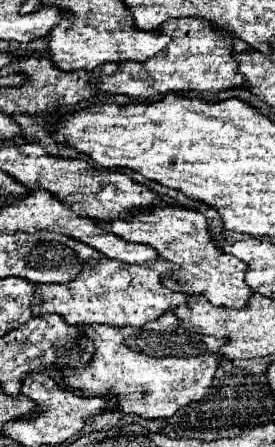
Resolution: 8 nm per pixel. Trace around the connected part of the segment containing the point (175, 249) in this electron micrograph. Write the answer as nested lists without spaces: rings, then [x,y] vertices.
[[[161,204],[149,210],[137,210],[137,218],[133,218],[133,222],[101,222],[101,228],[127,242],[149,244],[161,258],[177,264],[179,270],[173,270],[169,276],[165,274],[167,288],[175,292],[203,294],[211,304],[231,308],[245,308],[245,302],[253,294],[243,278],[247,264],[235,256],[227,256],[215,246],[209,228],[205,226],[205,216],[197,210],[189,210],[179,204]]]

